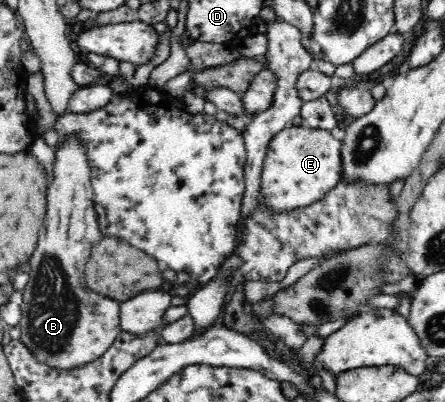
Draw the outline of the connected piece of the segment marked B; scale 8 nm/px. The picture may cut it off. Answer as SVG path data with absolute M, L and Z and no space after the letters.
M79 131L67 133L53 148L53 180L47 186L47 214L39 230L39 246L29 262L29 279L22 291L20 339L37 360L55 369L72 369L99 358L122 331L120 302L92 291L84 279L84 266L91 248L102 240L94 206L87 147Z

